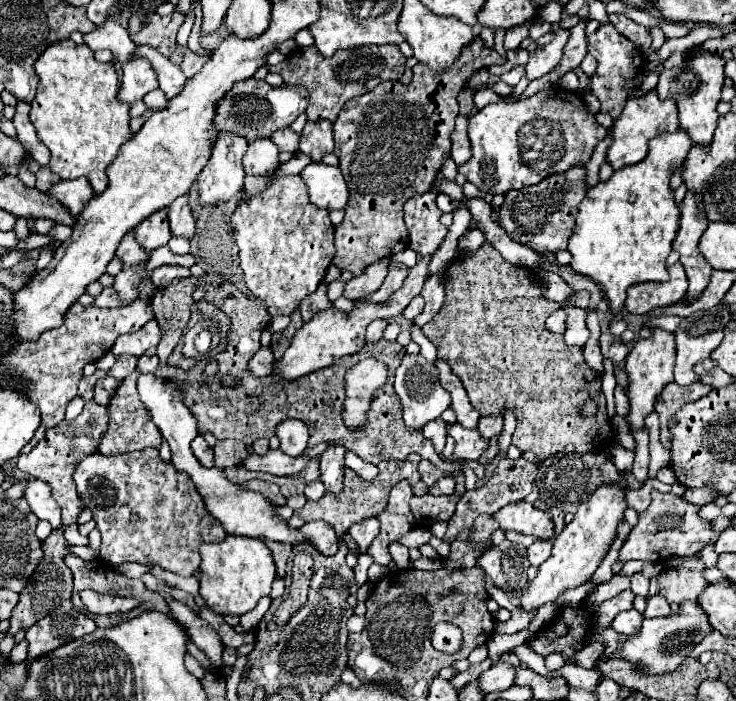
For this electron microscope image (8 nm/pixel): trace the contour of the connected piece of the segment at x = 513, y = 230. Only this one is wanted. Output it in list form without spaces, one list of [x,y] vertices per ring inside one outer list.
[[[572,167],[566,173],[550,175],[542,183],[532,187],[522,187],[510,191],[504,197],[500,211],[500,227],[510,235],[510,239],[528,245],[534,251],[560,251],[566,249],[568,237],[572,235],[578,205],[586,195],[586,171],[584,167]]]

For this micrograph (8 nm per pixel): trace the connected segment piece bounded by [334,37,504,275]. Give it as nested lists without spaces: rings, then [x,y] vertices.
[[[478,37],[470,47],[466,47],[460,59],[446,73],[432,73],[428,67],[416,63],[412,67],[414,79],[410,85],[402,85],[400,81],[384,81],[374,91],[364,93],[356,99],[350,99],[342,109],[338,119],[334,121],[334,153],[340,159],[340,169],[350,189],[350,199],[346,207],[346,217],[342,225],[336,227],[334,233],[334,265],[340,269],[348,269],[354,275],[362,275],[370,263],[376,263],[382,257],[390,257],[408,247],[408,229],[404,223],[404,203],[414,195],[424,195],[432,189],[436,173],[442,167],[444,153],[450,151],[450,135],[454,131],[454,121],[458,115],[458,93],[466,87],[468,79],[490,65],[500,65],[504,59],[494,51],[486,49],[482,39]]]

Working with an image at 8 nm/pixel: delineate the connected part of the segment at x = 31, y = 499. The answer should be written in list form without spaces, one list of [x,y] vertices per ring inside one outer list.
[[[30,479],[24,497],[28,499],[30,509],[38,519],[48,521],[54,531],[60,529],[60,523],[62,523],[60,521],[60,505],[54,501],[52,489],[48,483],[42,483],[38,479]]]

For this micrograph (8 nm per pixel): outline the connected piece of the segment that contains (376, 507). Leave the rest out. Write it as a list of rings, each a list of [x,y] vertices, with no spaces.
[[[408,455],[406,461],[382,461],[378,463],[380,473],[378,473],[376,479],[372,479],[372,481],[362,481],[352,469],[346,469],[346,471],[344,471],[344,489],[340,491],[340,495],[324,493],[318,501],[306,501],[306,505],[304,505],[302,509],[298,509],[296,513],[298,513],[304,521],[322,519],[322,521],[330,523],[330,525],[336,529],[336,533],[342,537],[342,535],[344,535],[344,529],[348,529],[350,525],[360,523],[362,519],[376,517],[378,513],[382,513],[384,507],[386,507],[390,489],[392,489],[396,483],[400,483],[402,479],[409,481],[414,495],[421,496],[428,494],[428,487],[420,481],[420,473],[418,473],[418,463],[420,463],[420,459],[422,459],[420,455]]]

